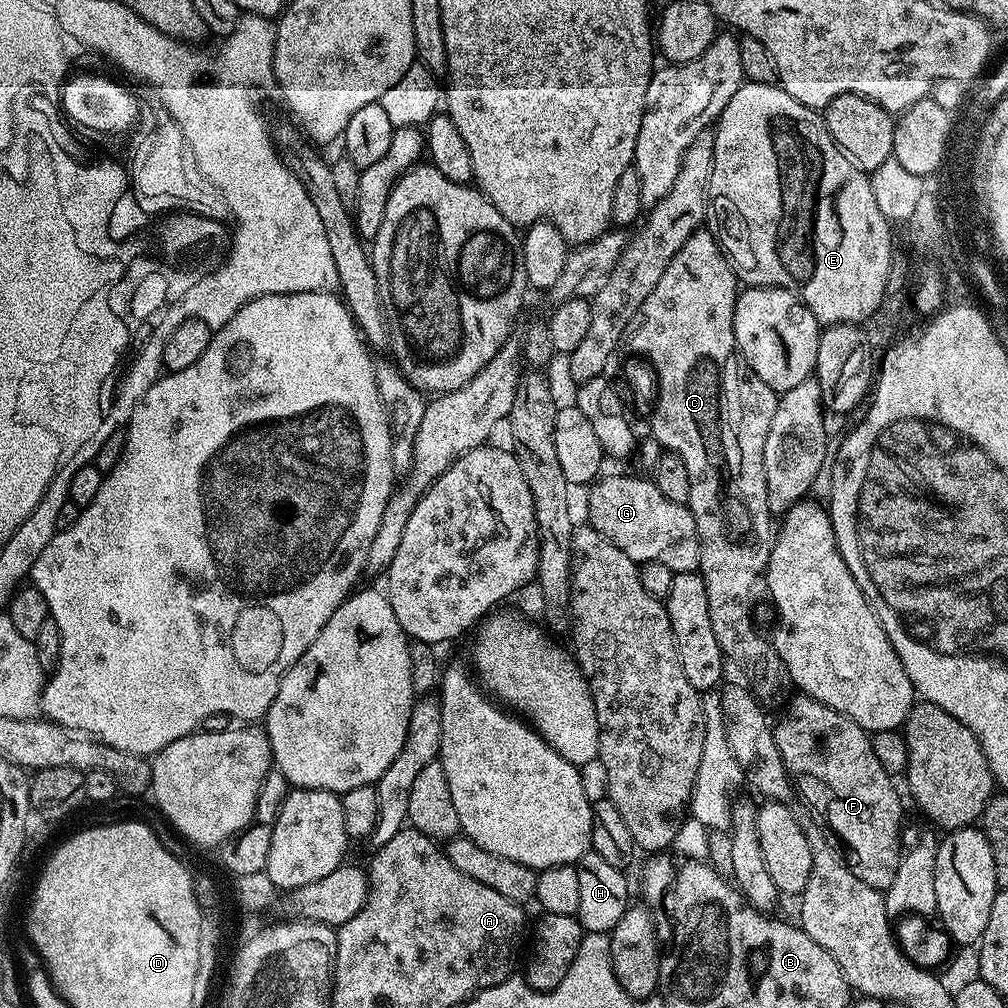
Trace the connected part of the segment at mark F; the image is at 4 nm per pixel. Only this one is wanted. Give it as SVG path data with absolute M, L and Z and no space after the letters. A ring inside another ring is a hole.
M796 694L789 702L784 717L775 721L774 731L782 762L789 776L794 778L799 799L804 799L813 808L809 809L846 849L848 867L852 872L858 874L858 878L862 878L862 882L866 882L871 888L887 889L894 880L901 860L900 819L904 816L904 808L900 805L900 796L896 793L879 754L872 749L873 737L848 716L843 716L838 710L803 694Z

